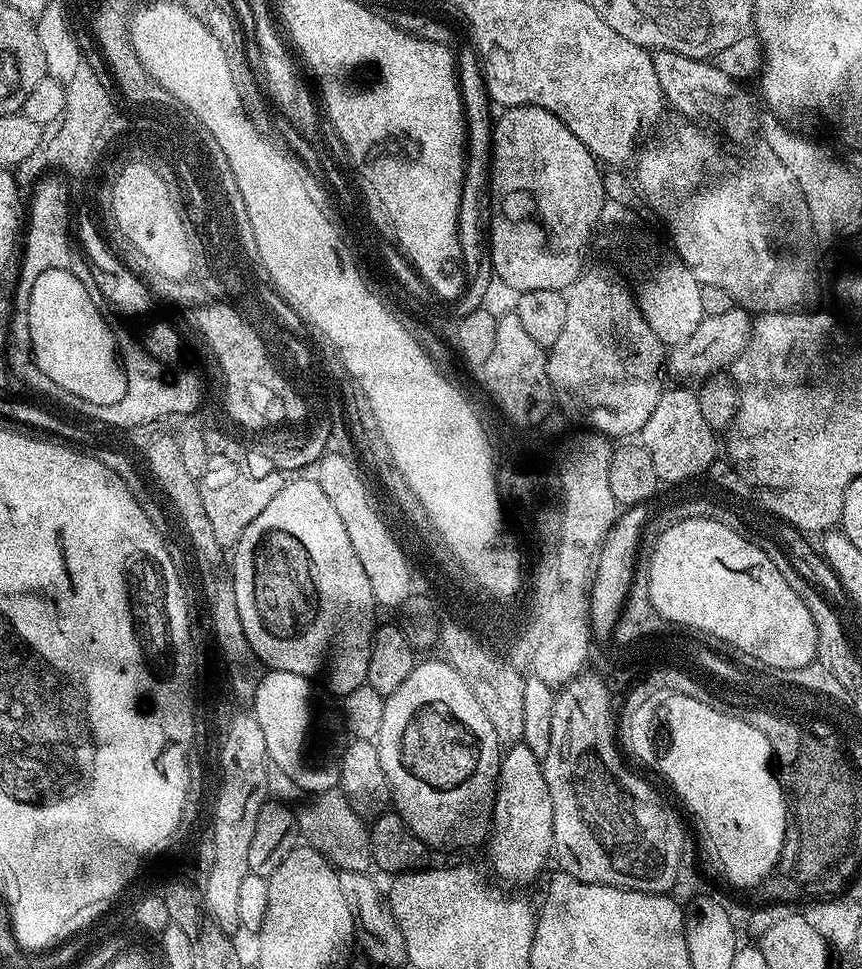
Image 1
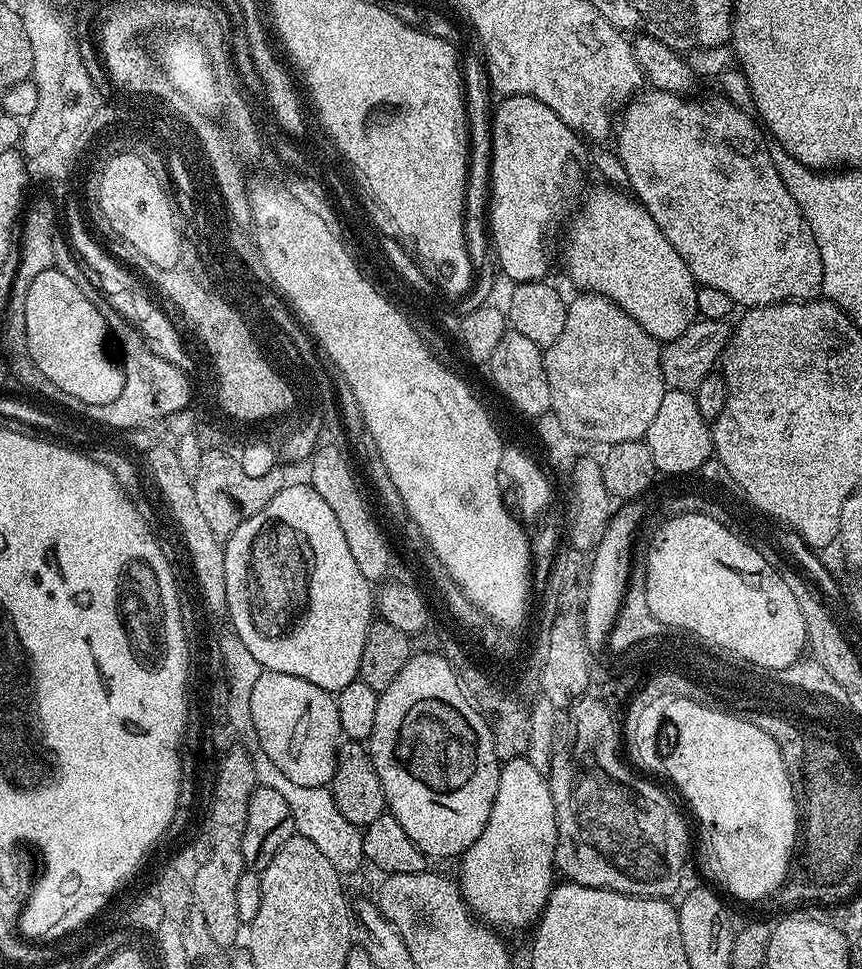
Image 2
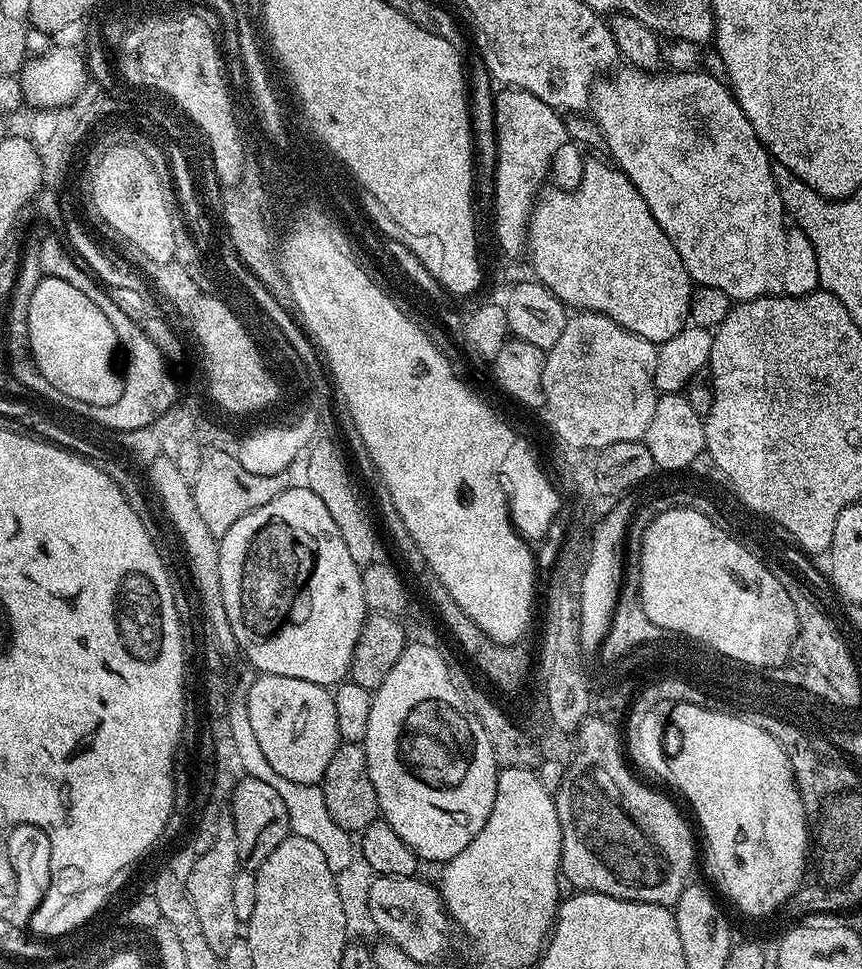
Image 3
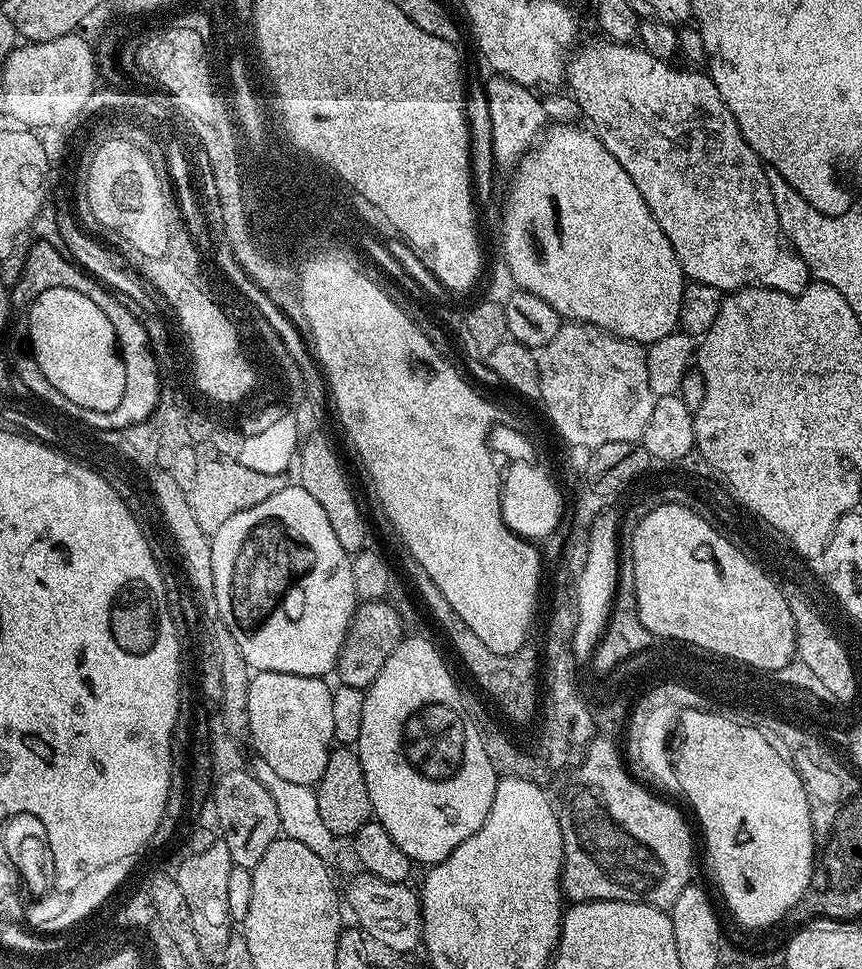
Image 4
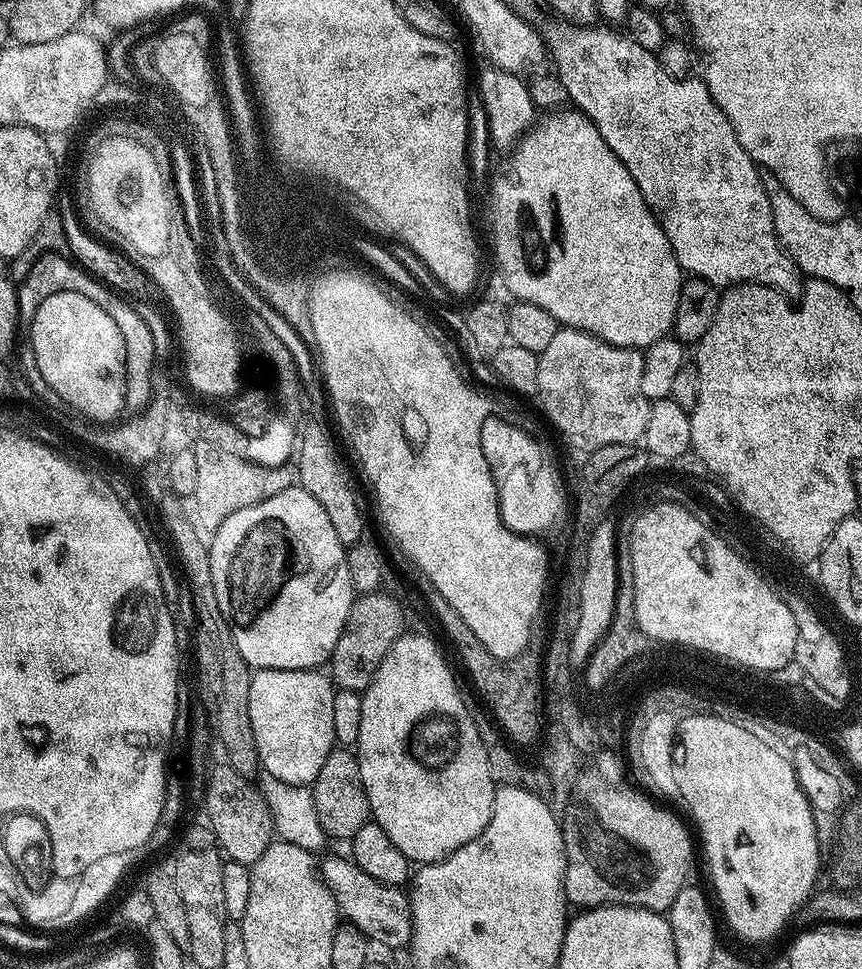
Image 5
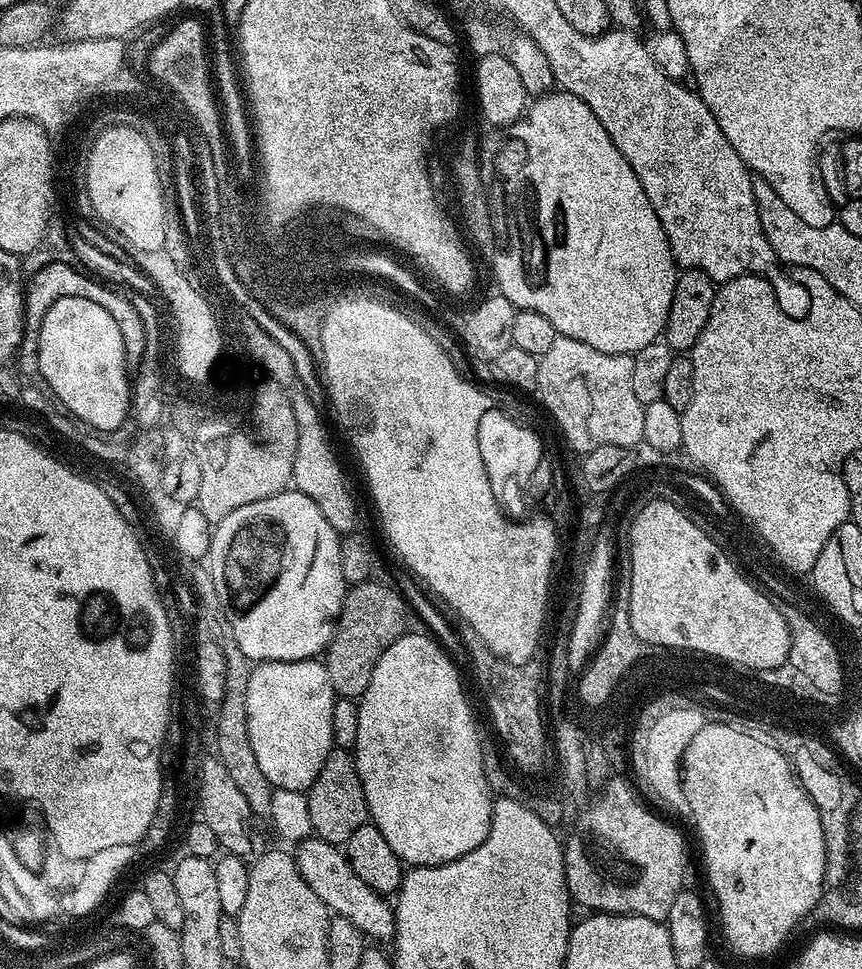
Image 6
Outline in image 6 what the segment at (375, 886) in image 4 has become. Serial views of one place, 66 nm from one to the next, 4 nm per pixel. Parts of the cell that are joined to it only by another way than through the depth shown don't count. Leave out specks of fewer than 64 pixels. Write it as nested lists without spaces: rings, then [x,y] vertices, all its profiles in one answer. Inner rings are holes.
[[[313,834],[295,845],[294,855],[302,878],[306,878],[306,884],[310,886],[310,890],[314,890],[314,894],[322,898],[329,913],[342,918],[350,918],[350,922],[354,922],[354,926],[358,926],[358,930],[363,932],[365,937],[372,939],[373,936],[373,941],[391,941],[395,937],[396,914],[393,905],[389,901],[387,904],[384,901],[387,899],[381,893],[366,886],[366,882],[362,882],[362,878],[354,874],[347,855],[337,845],[326,842]]]

